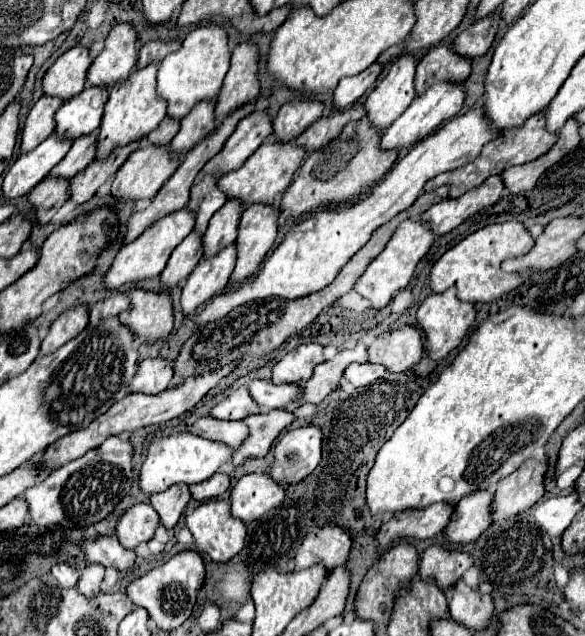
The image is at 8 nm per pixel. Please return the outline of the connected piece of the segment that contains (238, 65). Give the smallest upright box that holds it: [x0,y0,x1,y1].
[216,42,260,118]

